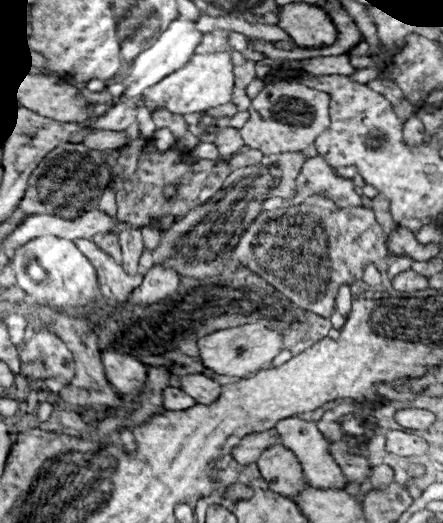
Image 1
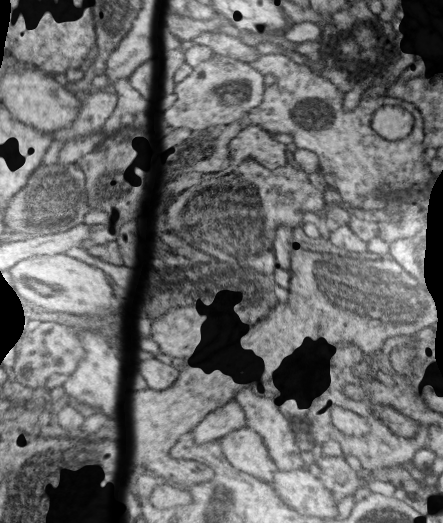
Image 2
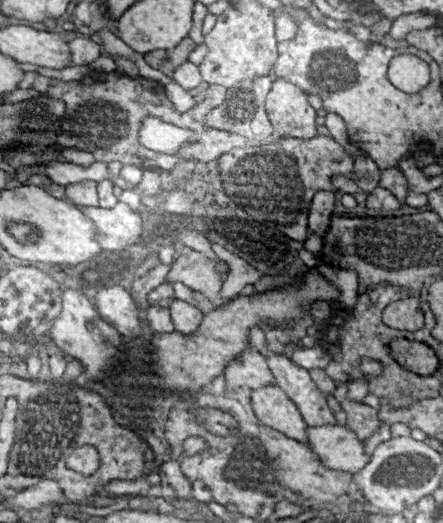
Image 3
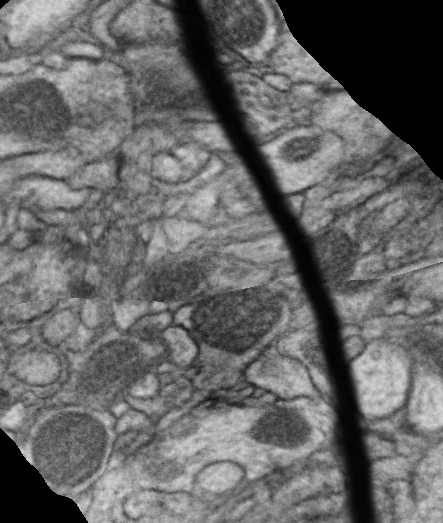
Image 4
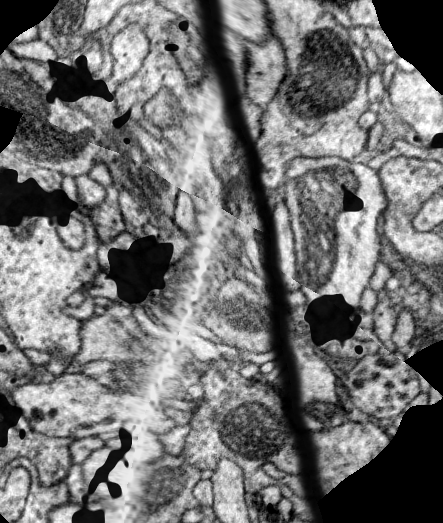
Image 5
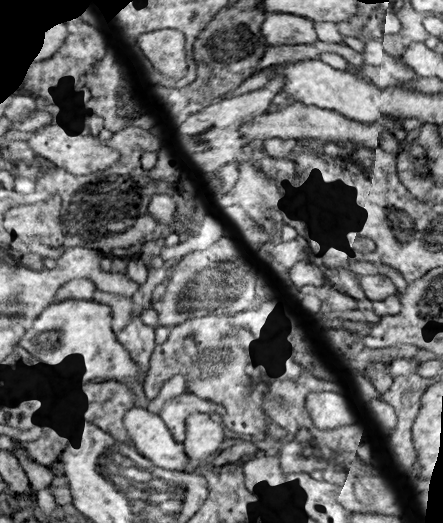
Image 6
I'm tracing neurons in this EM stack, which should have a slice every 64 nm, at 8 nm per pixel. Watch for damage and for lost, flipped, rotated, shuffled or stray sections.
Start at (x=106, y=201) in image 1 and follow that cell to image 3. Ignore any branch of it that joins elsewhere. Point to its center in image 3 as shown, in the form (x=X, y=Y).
(x=69, y=156)

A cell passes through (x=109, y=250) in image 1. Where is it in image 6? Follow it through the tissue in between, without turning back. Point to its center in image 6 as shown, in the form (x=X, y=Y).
(x=73, y=290)

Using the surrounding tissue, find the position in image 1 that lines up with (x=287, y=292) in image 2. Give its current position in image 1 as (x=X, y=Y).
(x=341, y=336)

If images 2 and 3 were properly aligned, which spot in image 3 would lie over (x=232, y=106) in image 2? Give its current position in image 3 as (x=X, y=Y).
(x=257, y=63)

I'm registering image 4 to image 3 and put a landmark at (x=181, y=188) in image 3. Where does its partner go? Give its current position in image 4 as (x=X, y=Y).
(x=276, y=257)

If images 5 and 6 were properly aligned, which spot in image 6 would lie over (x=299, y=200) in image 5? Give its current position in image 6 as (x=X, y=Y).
(x=163, y=480)

